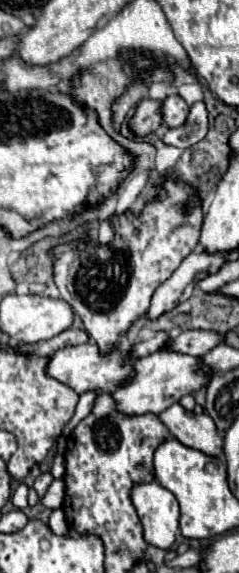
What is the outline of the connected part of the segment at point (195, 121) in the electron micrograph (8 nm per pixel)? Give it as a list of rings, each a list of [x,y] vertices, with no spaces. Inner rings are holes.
[[[195,103],[187,115],[187,121],[183,127],[177,129],[169,129],[163,135],[163,143],[171,145],[171,147],[179,147],[179,149],[187,149],[195,143],[199,143],[203,137],[207,135],[207,109],[203,107],[203,103]]]

